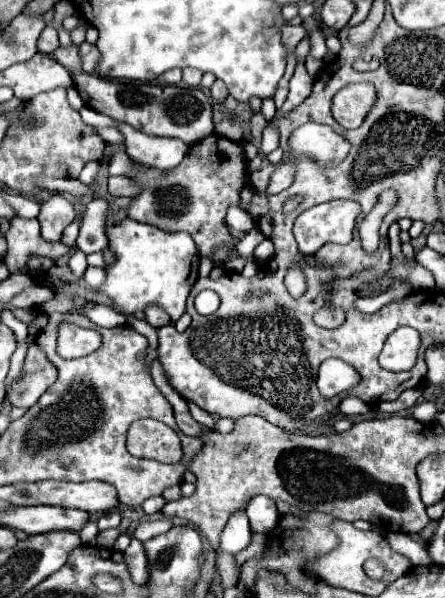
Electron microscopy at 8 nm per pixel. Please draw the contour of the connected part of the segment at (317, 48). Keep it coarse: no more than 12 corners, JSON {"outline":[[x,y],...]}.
{"outline":[[321,31],[311,33],[311,55],[323,59],[327,45]]}

